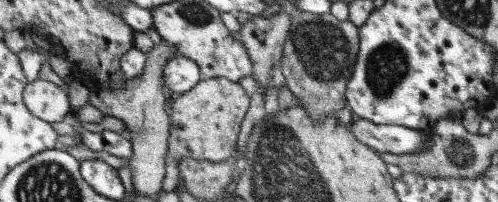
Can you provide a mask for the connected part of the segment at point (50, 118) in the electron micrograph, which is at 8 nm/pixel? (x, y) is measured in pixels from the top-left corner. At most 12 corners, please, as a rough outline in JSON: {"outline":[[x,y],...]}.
{"outline":[[47,80],[27,81],[31,113],[61,122],[72,110],[68,91]]}

